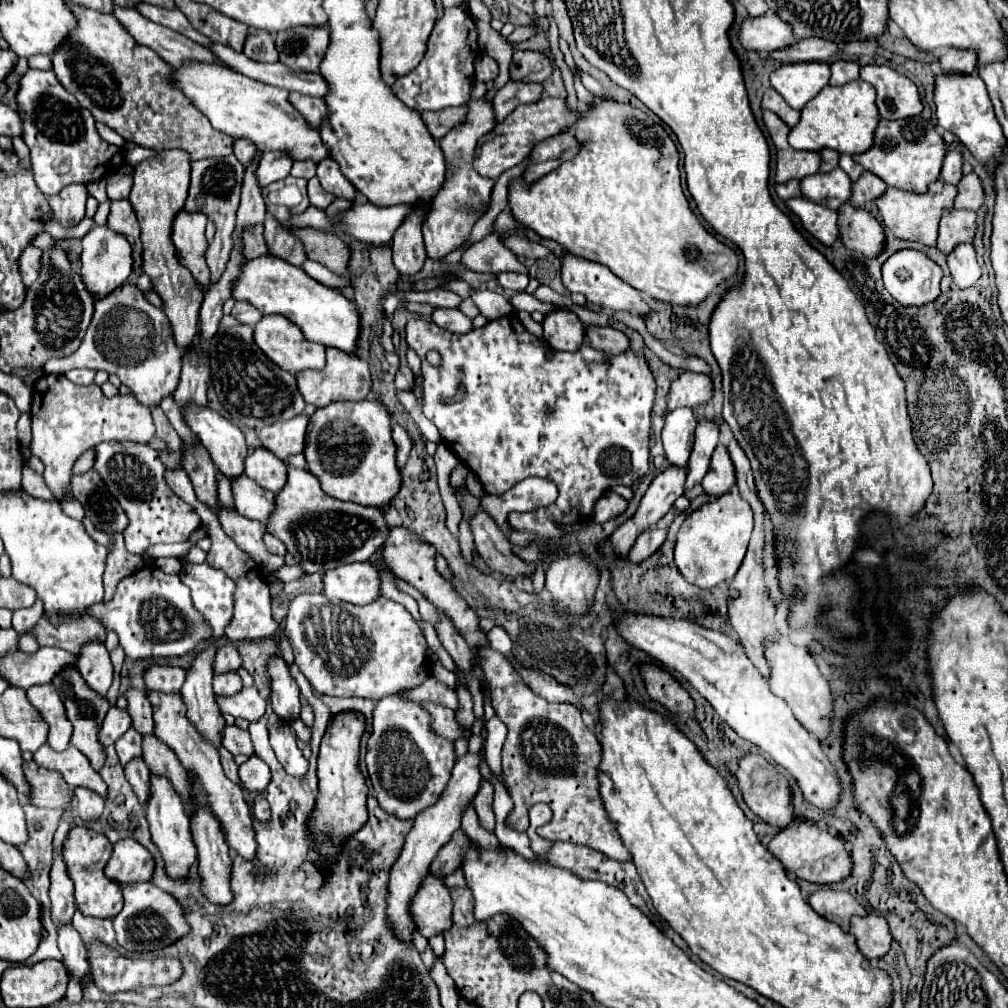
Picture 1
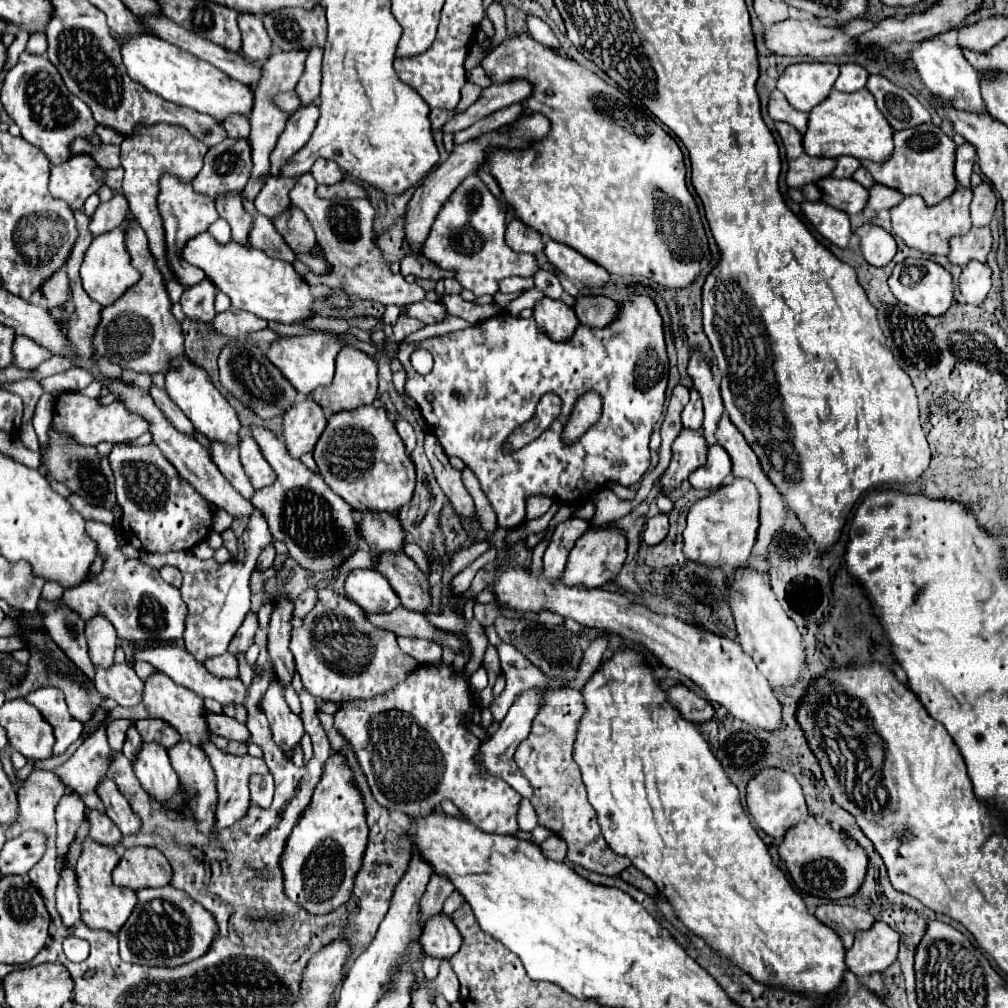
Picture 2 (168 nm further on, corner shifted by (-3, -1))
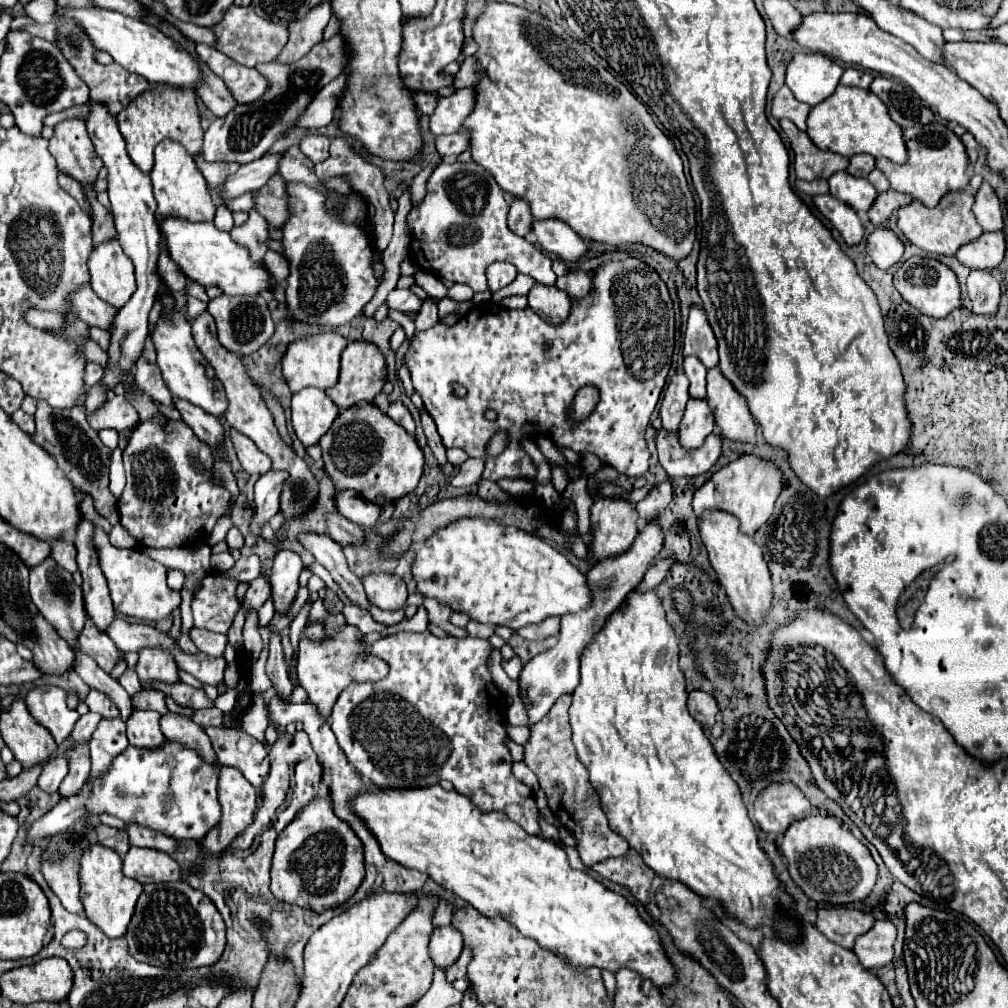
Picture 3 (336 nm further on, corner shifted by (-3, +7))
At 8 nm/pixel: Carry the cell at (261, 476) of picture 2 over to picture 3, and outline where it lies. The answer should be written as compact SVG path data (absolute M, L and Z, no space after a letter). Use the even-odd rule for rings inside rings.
M230 430L230 438L232 438L232 444L234 444L234 450L236 450L236 456L242 464L242 468L248 472L248 474L256 474L256 476L262 476L266 474L266 470L270 470L270 458L266 454L262 454L254 442L250 438L246 438L242 432L238 430Z

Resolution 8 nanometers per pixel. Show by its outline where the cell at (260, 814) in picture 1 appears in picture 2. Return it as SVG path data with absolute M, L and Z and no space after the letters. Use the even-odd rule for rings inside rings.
M270 774L266 776L252 776L250 778L250 794L252 794L252 802L266 808L272 802L272 794L274 794L274 780L270 778Z

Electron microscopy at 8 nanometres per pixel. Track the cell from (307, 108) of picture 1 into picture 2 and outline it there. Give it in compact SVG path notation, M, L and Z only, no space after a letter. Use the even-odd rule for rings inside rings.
M282 92L282 94L276 94L274 96L274 102L278 104L280 110L284 112L294 112L298 106L300 106L300 98L296 96L296 92Z

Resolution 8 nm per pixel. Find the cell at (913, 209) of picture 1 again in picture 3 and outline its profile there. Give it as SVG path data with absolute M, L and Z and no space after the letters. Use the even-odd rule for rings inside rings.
M954 190L944 194L940 204L934 208L928 208L922 202L914 200L910 206L898 210L898 228L918 248L930 254L954 256L962 244L978 238L984 232L972 214L972 204L974 204L974 194L968 190Z

